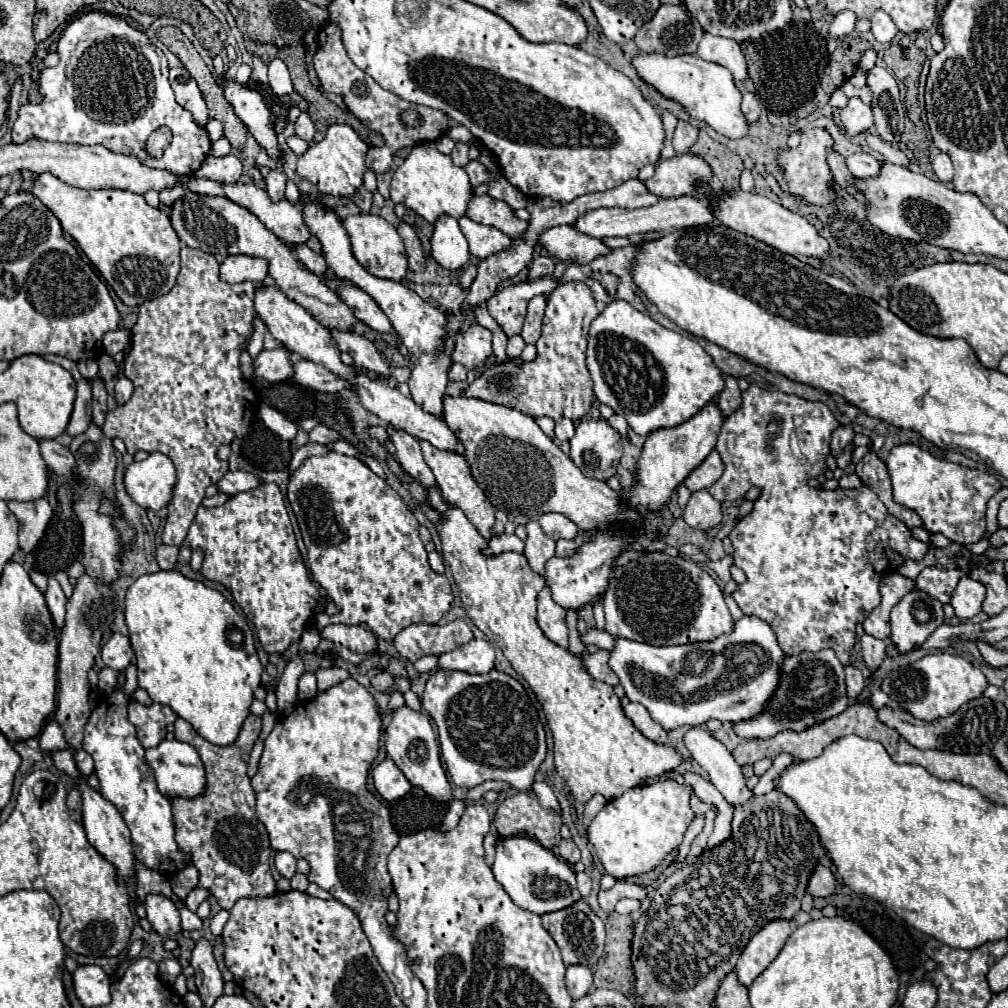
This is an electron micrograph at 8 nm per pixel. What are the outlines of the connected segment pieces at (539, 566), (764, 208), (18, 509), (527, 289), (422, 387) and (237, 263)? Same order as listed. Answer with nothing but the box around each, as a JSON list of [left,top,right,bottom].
[[524,521,556,575],[714,189,830,259],[8,499,52,553],[486,277,556,337],[410,313,462,417],[220,255,268,283]]

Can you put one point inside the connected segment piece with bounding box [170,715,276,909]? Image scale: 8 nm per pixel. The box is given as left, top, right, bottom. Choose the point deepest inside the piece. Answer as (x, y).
(219, 829)

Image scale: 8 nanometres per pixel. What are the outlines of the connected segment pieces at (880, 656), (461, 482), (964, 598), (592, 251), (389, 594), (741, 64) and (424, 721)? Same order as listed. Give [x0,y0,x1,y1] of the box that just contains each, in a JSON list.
[[860,633,886,671],[420,441,494,539],[952,577,986,619],[540,225,610,263],[288,451,454,641],[698,33,748,83],[386,707,452,805]]

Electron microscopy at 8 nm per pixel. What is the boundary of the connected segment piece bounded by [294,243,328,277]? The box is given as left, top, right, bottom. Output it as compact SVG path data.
M304 243L296 245L296 247L294 247L294 253L296 253L296 257L298 257L298 259L300 259L300 261L302 261L302 263L312 271L312 273L324 277L328 265L326 265L326 261L324 261L322 255L314 253L314 251L312 251L308 245L304 245Z

